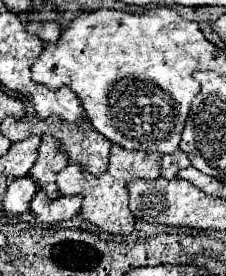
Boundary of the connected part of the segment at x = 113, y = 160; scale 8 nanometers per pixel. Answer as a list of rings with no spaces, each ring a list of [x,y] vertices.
[[[112,144],[108,172],[102,176],[94,176],[80,164],[68,164],[64,170],[58,172],[58,190],[60,194],[82,194],[82,216],[88,216],[88,222],[98,226],[100,230],[112,234],[130,234],[134,230],[134,216],[128,208],[128,180],[132,178],[146,178],[154,180],[160,178],[160,160],[162,156],[156,152],[144,150],[126,150]]]

